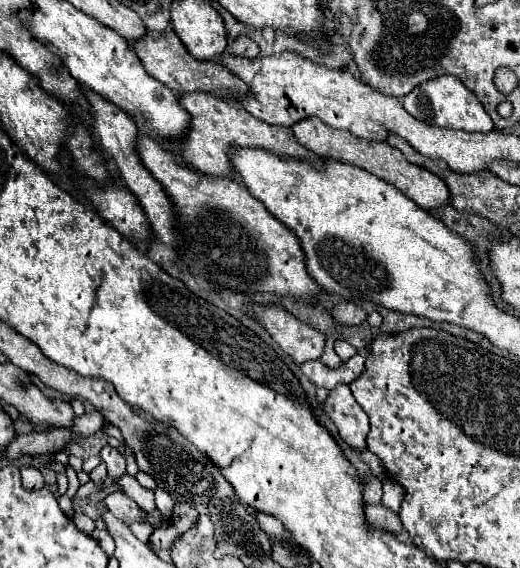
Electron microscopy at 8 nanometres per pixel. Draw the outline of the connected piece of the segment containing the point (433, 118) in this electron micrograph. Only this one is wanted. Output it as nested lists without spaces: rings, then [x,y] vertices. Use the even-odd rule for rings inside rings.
[[[440,76],[428,82],[422,82],[416,90],[404,96],[404,108],[416,118],[432,126],[454,128],[464,132],[490,132],[494,130],[492,118],[486,114],[484,106],[478,98],[456,78],[456,76]]]

